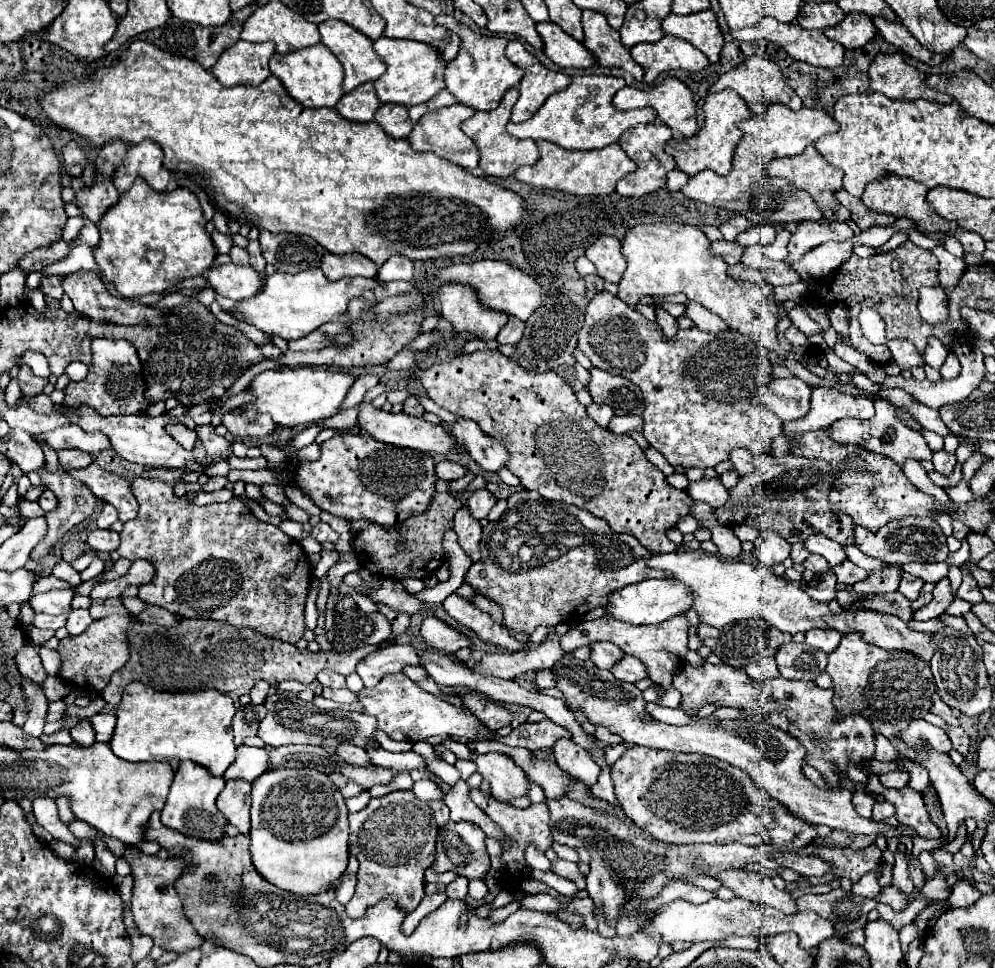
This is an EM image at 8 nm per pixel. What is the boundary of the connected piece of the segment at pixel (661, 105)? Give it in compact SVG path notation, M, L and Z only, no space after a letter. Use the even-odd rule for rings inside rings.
M666 78L662 84L650 90L636 90L636 88L624 86L622 90L616 92L612 104L618 110L650 106L658 112L658 118L666 126L670 126L672 130L678 130L686 138L694 136L698 130L692 92L676 78Z

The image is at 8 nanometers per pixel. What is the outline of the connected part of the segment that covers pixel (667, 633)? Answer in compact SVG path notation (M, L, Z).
M602 616L598 620L592 622L580 622L574 630L568 630L560 644L566 652L572 652L578 646L584 644L592 644L592 642L612 642L618 648L624 650L624 654L630 654L638 660L642 660L648 668L648 676L650 680L654 680L656 684L664 686L666 692L657 703L671 708L677 708L681 702L681 694L672 686L672 676L678 670L678 664L686 664L686 652L688 652L688 628L690 622L686 616L676 616L672 620L654 624L654 626L632 626L632 624L624 624L622 620L616 620L614 616Z

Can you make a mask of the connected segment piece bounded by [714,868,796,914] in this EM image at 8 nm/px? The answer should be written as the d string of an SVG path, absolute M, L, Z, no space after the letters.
M728 868L720 876L714 876L714 878L720 880L722 886L734 890L736 896L740 896L740 898L772 906L784 914L796 912L792 894L788 890L778 890L772 884L770 876L766 876L766 874L760 874L754 870L744 870L744 868Z

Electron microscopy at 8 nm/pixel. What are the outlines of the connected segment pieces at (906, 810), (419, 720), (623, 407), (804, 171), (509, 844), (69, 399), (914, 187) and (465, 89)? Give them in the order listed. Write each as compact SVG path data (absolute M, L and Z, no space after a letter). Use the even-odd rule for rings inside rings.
M870 774L865 787L869 791L879 792L896 808L896 820L904 826L910 826L918 832L920 838L940 838L940 830L932 824L928 810L924 806L922 794L912 788L886 789L882 786L878 777Z
M392 674L384 676L378 686L364 688L357 693L359 703L364 706L364 712L374 716L378 720L378 728L386 732L392 740L426 740L436 734L444 736L458 736L472 740L476 736L478 722L474 716L462 714L456 706L444 702L442 698L436 698L428 692L424 692L418 684L414 684L406 674Z
M594 368L588 384L588 390L598 404L608 404L618 416L634 414L640 416L644 412L644 396L636 384L622 376L612 376L604 370Z
M808 146L802 154L798 156L790 156L790 158L776 158L770 162L768 166L768 176L770 178L786 178L788 182L792 182L798 190L808 192L814 202L818 204L818 208L822 210L822 214L826 216L826 220L836 220L836 222L846 222L850 218L850 212L846 208L842 208L838 204L838 200L834 198L834 192L842 188L842 172L832 168L816 150L814 146Z
M470 790L470 798L504 832L506 844L504 844L504 852L500 854L500 860L504 862L504 868L502 868L504 874L500 874L502 876L502 886L514 886L514 888L518 888L520 882L526 880L528 864L524 860L524 850L528 848L528 844L534 844L540 852L546 852L552 846L548 806L542 802L542 804L530 804L526 810L520 810L520 808L514 808L510 804L496 802L496 800L484 796L480 790Z
M94 338L92 346L94 350L88 374L84 380L70 382L66 386L64 404L72 408L76 408L76 404L88 404L102 416L142 414L150 406L150 402L146 400L146 380L136 348L132 348L128 340L110 340L110 338Z
M884 176L882 180L874 180L866 186L864 194L862 194L862 202L866 208L874 210L874 212L882 212L882 214L892 214L896 218L908 218L916 224L916 228L920 232L932 234L932 232L950 232L952 222L942 220L926 202L926 194L928 188L920 182L914 182L912 178L900 178L900 176Z
M448 14L436 16L436 22L442 26L450 24L452 30L456 30L462 38L458 56L446 66L446 72L444 72L446 88L456 96L456 100L460 104L468 104L474 110L494 110L500 104L506 90L520 84L520 80L524 76L522 68L514 66L504 54L508 40L500 38L500 36L480 36L480 34L472 32L466 24L456 22L454 16L448 16Z

